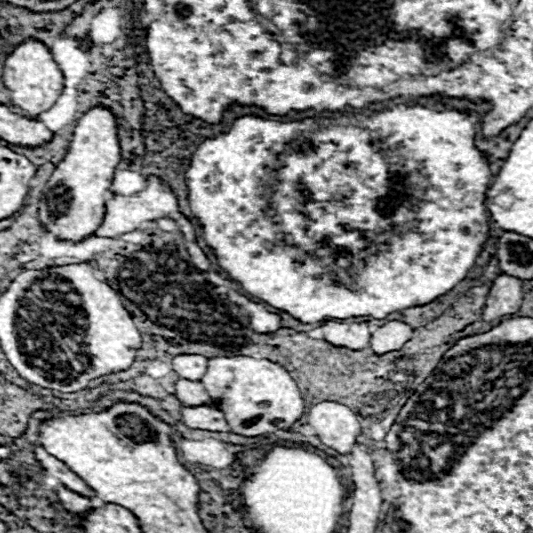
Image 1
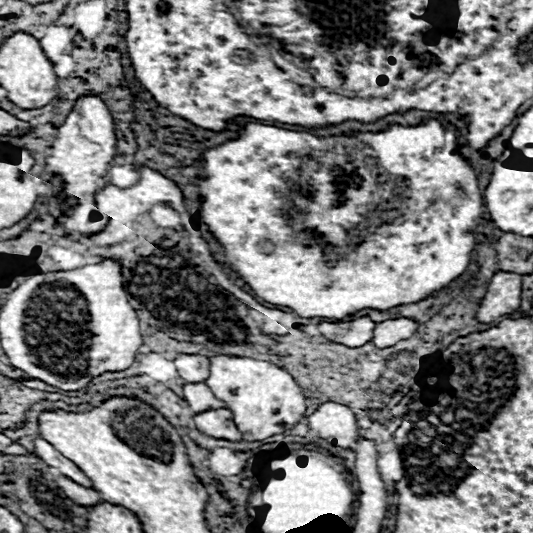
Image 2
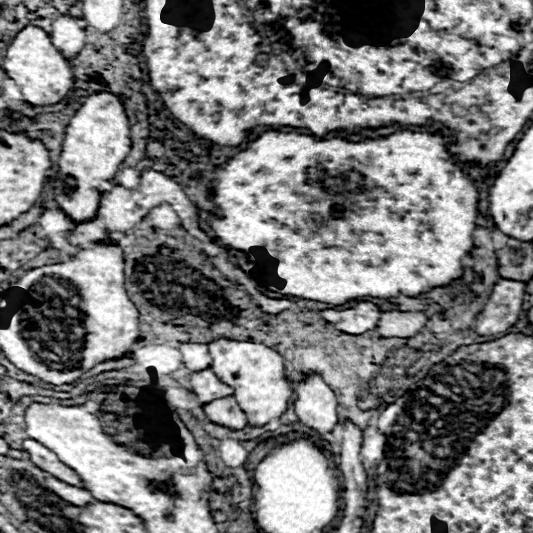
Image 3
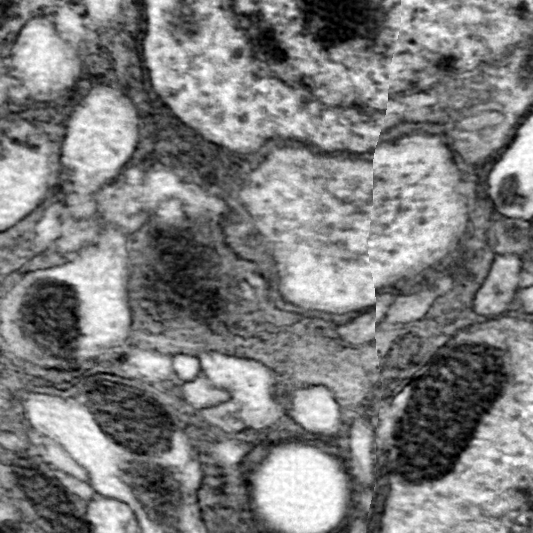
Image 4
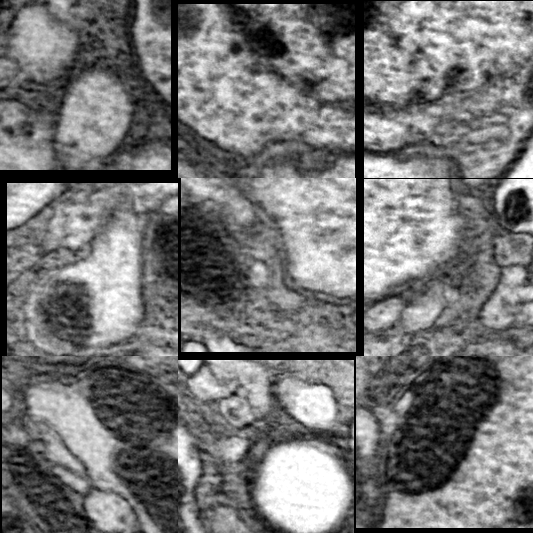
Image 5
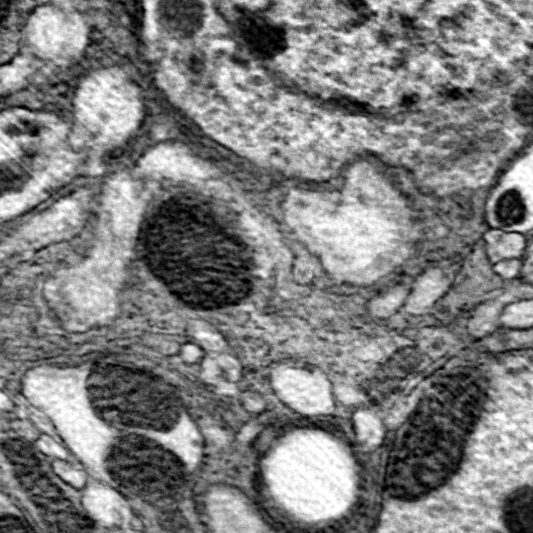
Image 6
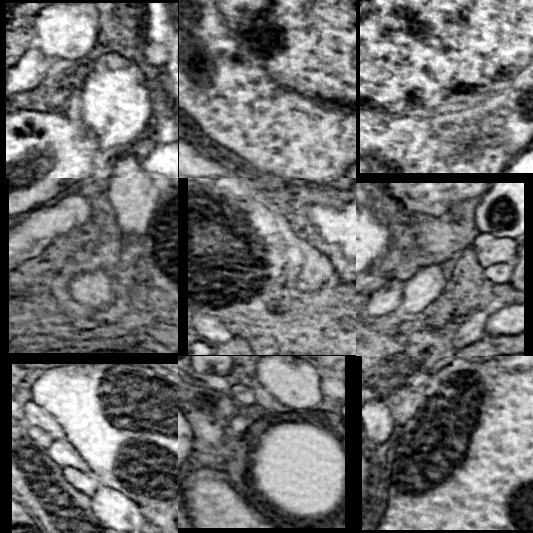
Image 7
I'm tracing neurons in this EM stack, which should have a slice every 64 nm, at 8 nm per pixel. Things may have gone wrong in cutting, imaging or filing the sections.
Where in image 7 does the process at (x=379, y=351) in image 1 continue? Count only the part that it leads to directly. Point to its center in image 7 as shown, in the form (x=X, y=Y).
(x=423, y=289)

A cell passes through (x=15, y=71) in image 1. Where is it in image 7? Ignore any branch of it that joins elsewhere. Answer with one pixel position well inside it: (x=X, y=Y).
(x=67, y=31)

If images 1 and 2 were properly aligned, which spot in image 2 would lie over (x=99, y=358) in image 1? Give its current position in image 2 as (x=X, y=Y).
(x=102, y=364)

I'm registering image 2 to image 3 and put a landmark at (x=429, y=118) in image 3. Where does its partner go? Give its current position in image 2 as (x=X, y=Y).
(x=422, y=118)

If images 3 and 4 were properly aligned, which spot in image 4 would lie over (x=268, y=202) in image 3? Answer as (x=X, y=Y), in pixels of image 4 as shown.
(x=282, y=209)

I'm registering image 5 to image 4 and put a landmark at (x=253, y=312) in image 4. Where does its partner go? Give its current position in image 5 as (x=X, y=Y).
(x=258, y=300)

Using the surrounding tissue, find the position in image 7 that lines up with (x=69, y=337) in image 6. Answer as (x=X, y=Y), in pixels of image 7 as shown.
(x=77, y=334)

